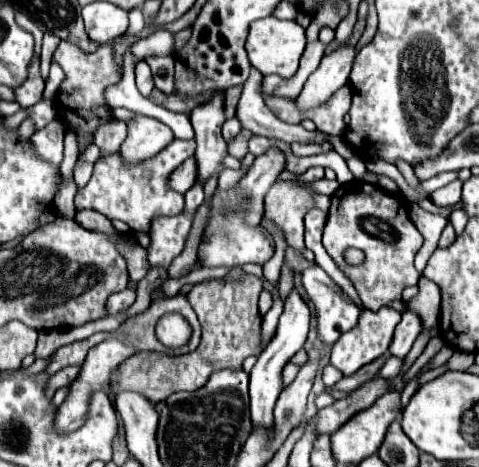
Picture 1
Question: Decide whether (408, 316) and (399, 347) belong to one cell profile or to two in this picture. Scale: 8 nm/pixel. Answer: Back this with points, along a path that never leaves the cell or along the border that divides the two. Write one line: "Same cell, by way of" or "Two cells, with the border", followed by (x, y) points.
Same cell, by way of (403, 330)

